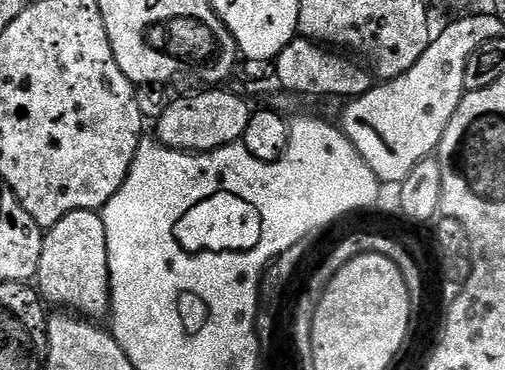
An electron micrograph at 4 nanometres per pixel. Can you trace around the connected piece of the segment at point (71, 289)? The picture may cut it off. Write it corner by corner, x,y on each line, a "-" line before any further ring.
97,210
70,211
47,230
42,243
42,259
38,263
35,280
40,281
38,292
49,306
87,315
92,319
109,312
112,304
112,284
106,247
106,227

